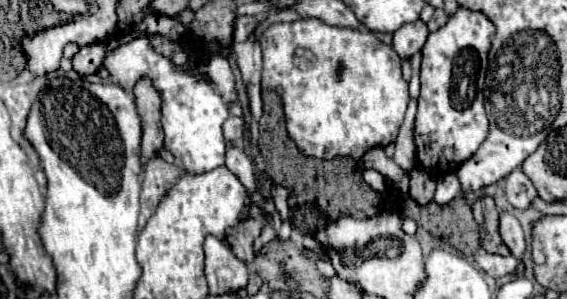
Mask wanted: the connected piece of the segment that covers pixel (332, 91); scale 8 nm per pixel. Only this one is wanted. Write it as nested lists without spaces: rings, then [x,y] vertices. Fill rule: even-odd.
[[[305,18],[305,20],[297,20],[297,22],[281,22],[281,24],[273,24],[269,26],[261,36],[259,36],[259,44],[263,50],[263,76],[261,76],[261,88],[267,90],[275,90],[281,98],[283,98],[283,106],[285,106],[285,122],[287,122],[287,132],[291,136],[291,140],[301,148],[301,152],[305,152],[307,156],[315,156],[315,158],[323,158],[323,160],[331,160],[335,156],[351,156],[355,160],[361,160],[363,154],[373,148],[373,146],[387,146],[389,142],[393,142],[397,138],[397,132],[403,124],[405,118],[405,110],[409,104],[409,92],[407,92],[407,82],[401,78],[401,60],[399,56],[393,52],[391,46],[379,42],[373,32],[369,30],[353,30],[353,28],[341,28],[341,26],[329,26],[317,18]]]

